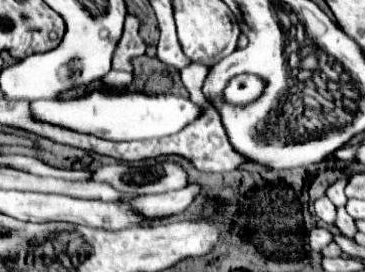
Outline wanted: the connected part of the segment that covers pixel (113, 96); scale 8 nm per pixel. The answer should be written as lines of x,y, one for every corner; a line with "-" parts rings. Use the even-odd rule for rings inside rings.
91,91
79,99
57,99
57,101
35,101
31,103
33,119
67,127
71,131
95,135
109,141
143,141
159,139
181,131
195,115
199,107
185,97
177,95
149,95
149,93
131,93
131,91

